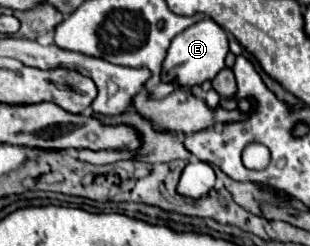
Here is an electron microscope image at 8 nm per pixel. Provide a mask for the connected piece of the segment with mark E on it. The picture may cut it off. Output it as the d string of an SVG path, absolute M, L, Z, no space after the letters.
M204 17L202 21L194 23L186 31L182 31L170 45L168 57L164 61L164 81L176 81L180 87L194 87L202 85L208 79L214 79L220 69L224 69L224 57L228 53L228 35L226 31L212 21L210 17Z

